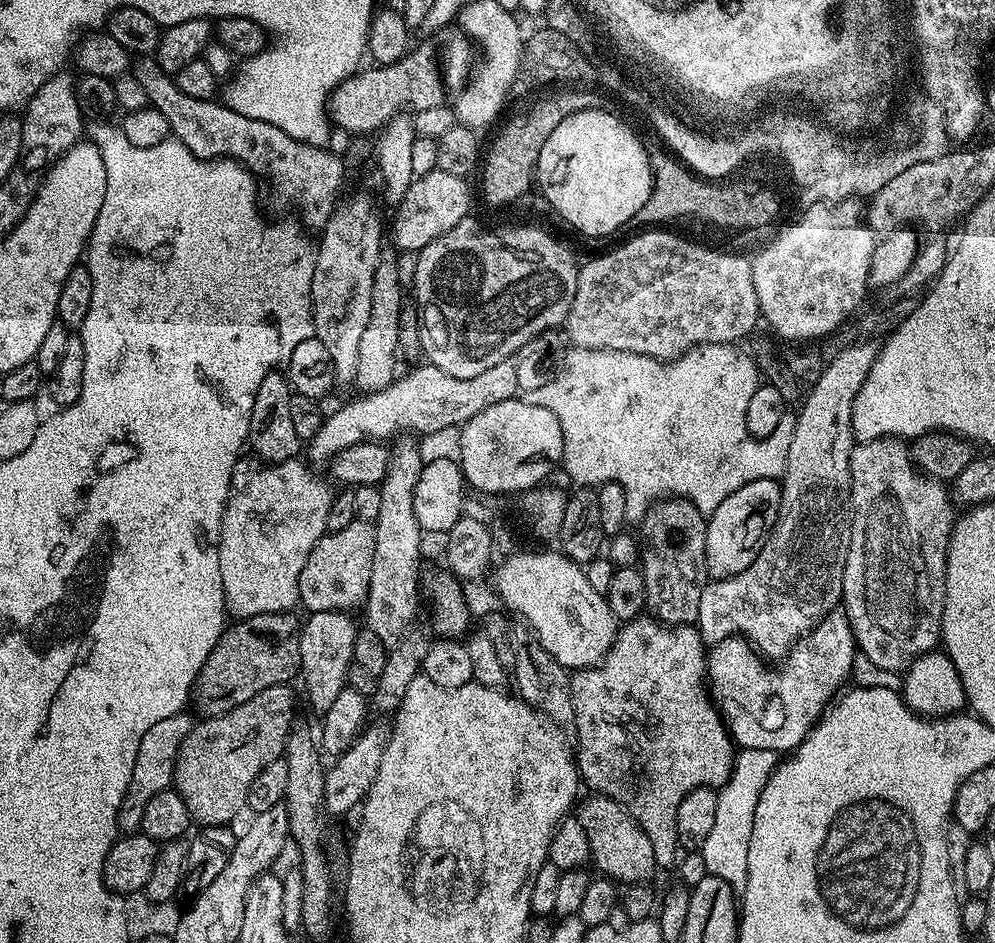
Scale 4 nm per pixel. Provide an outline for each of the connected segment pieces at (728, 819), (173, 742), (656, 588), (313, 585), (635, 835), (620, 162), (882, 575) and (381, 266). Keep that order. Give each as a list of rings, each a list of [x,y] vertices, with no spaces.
[[[740,748],[732,767],[730,778],[721,784],[716,797],[718,811],[714,826],[706,837],[706,842],[698,850],[704,859],[703,871],[710,876],[722,878],[730,887],[743,890],[750,862],[750,834],[754,830],[754,810],[760,801],[760,792],[766,790],[766,782],[778,763],[778,753],[774,750],[750,750]]]
[[[187,711],[174,714],[170,718],[162,718],[162,722],[154,722],[146,734],[138,742],[138,758],[134,758],[134,774],[130,774],[130,782],[126,794],[122,798],[122,806],[118,806],[116,827],[121,833],[136,834],[141,831],[142,814],[146,814],[146,805],[154,794],[169,791],[175,774],[176,759],[183,740],[190,734],[194,720],[188,717]]]
[[[661,498],[655,501],[652,507],[649,508],[647,514],[644,515],[642,527],[644,527],[644,544],[642,540],[642,547],[638,552],[638,567],[646,582],[646,598],[648,599],[646,605],[647,611],[662,624],[667,624],[669,626],[674,624],[695,625],[696,619],[698,618],[698,602],[702,602],[702,590],[710,582],[708,567],[706,566],[706,530],[708,529],[708,521],[705,513],[698,511],[689,500]]]
[[[355,520],[337,532],[325,532],[321,540],[310,550],[306,566],[302,566],[299,590],[300,604],[313,612],[353,611],[352,604],[363,605],[370,590],[370,570],[374,566],[376,525],[367,520]]]
[[[599,794],[586,796],[579,801],[574,815],[578,822],[582,822],[582,830],[586,830],[586,838],[590,841],[592,851],[591,863],[596,864],[597,870],[600,871],[597,873],[624,886],[651,881],[651,876],[657,875],[658,869],[650,838],[646,838],[646,834],[636,825],[632,815],[618,802]]]
[[[603,107],[587,108],[562,118],[554,134],[546,138],[542,154],[536,159],[535,183],[548,199],[548,204],[569,224],[584,236],[608,236],[623,224],[632,224],[638,210],[646,206],[652,193],[652,156],[644,149],[642,141],[628,124],[623,124],[612,112],[603,112]]]
[[[886,436],[883,440],[871,440],[865,444],[857,443],[850,454],[850,478],[852,479],[852,533],[848,536],[848,553],[844,567],[843,611],[848,614],[852,634],[856,637],[856,647],[874,666],[882,666],[882,670],[903,673],[922,654],[933,651],[941,643],[942,610],[946,594],[946,554],[954,523],[954,506],[950,501],[950,492],[941,481],[925,475],[912,462],[909,445],[903,439]]]
[[[388,258],[381,259],[377,266],[377,273],[374,274],[374,302],[370,302],[370,322],[366,326],[365,333],[362,334],[362,342],[358,346],[358,366],[356,367],[355,387],[358,386],[365,393],[377,392],[382,390],[387,384],[391,384],[397,379],[396,372],[396,354],[400,349],[400,310],[402,301],[400,301],[400,268],[394,261]]]

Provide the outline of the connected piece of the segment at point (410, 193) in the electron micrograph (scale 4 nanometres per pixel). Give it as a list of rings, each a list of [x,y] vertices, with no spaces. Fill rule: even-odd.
[[[439,170],[415,177],[402,202],[394,208],[396,222],[392,226],[392,236],[397,246],[404,252],[419,254],[434,238],[446,234],[446,230],[458,226],[458,222],[469,219],[472,192],[468,189],[468,183],[465,177]]]

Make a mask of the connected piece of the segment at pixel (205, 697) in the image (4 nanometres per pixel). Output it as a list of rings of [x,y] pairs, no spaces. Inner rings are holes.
[[[295,611],[290,612],[271,612],[270,614],[254,614],[250,618],[245,620],[236,620],[232,625],[225,627],[224,633],[218,638],[218,642],[214,646],[214,650],[210,650],[210,654],[206,658],[206,662],[202,666],[202,670],[196,675],[196,683],[190,693],[191,699],[196,700],[196,708],[198,711],[202,712],[205,717],[222,715],[223,712],[229,711],[230,709],[241,706],[242,703],[250,701],[256,694],[266,690],[270,686],[278,686],[279,684],[287,685],[297,679],[298,673],[300,671],[300,630],[302,627],[301,617],[296,617],[297,613]]]

